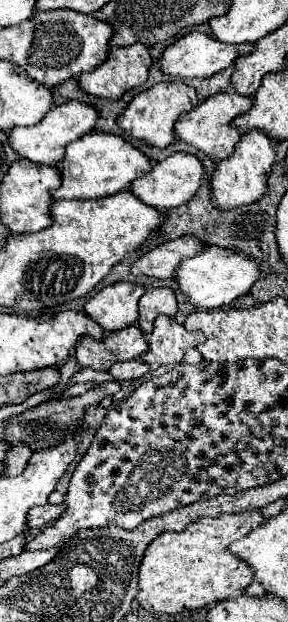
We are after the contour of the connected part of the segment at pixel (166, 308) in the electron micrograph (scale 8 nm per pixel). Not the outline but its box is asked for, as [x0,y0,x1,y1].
[138,287,178,335]

